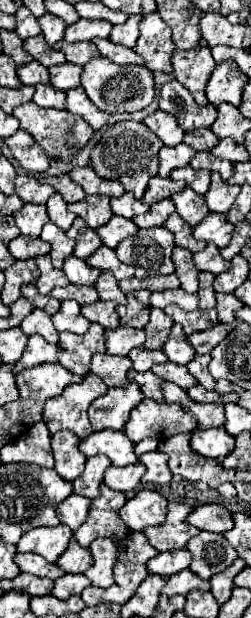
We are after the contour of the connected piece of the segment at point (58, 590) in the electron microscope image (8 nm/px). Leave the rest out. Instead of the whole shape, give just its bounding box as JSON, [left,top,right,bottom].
[52,574,90,600]

